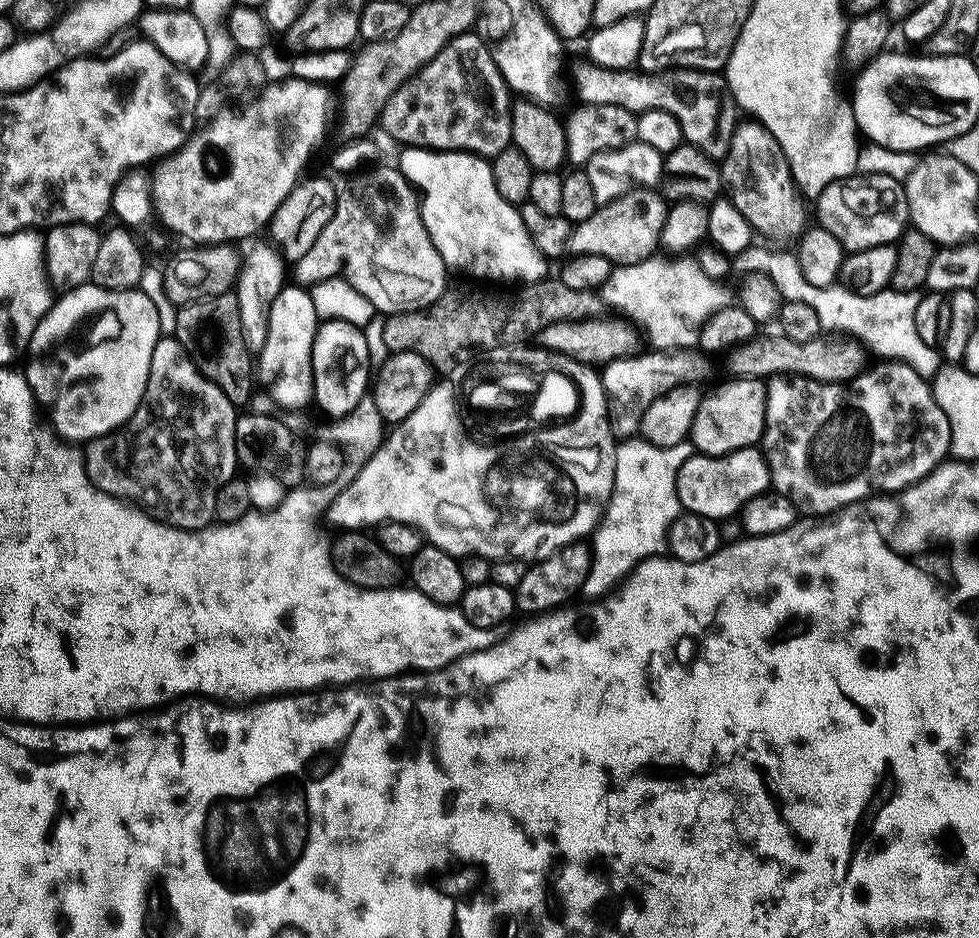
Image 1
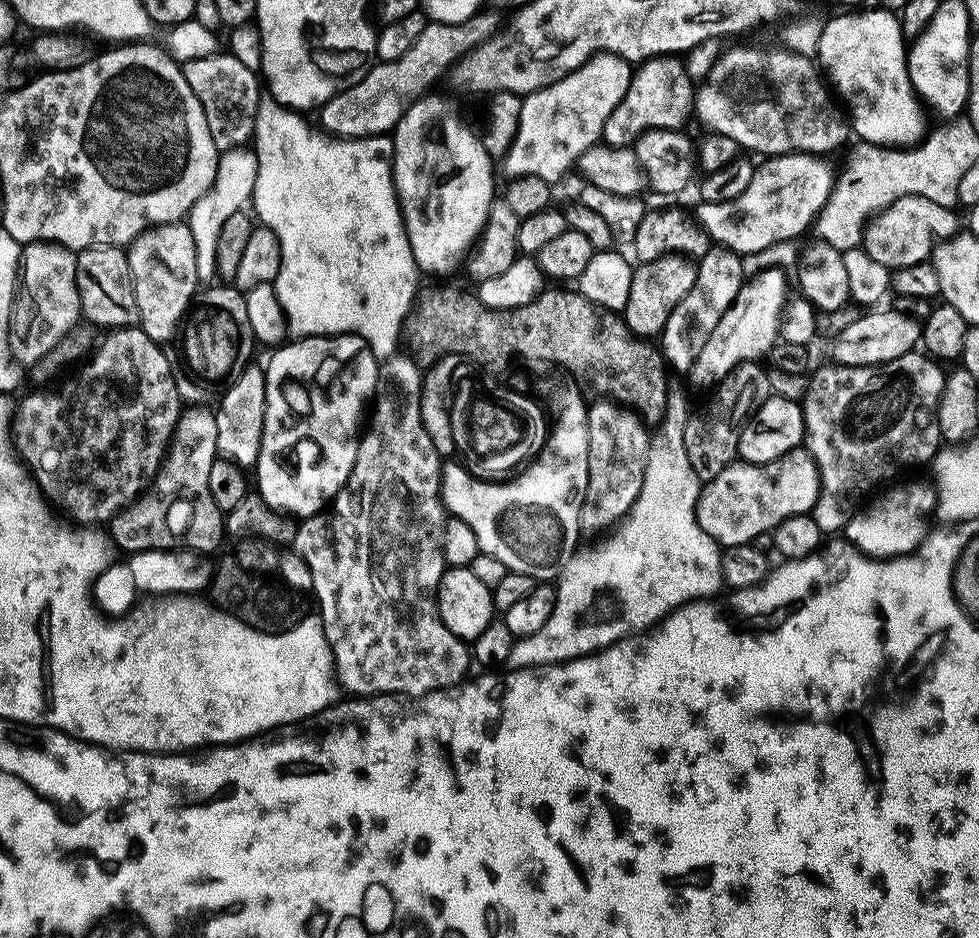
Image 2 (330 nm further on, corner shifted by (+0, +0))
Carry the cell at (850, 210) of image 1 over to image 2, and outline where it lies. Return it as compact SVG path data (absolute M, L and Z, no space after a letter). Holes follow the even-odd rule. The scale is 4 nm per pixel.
M903 196L868 221L862 247L874 262L882 262L890 270L923 264L938 242L949 240L958 232L956 214L953 209L938 206L938 202L930 202L930 198Z

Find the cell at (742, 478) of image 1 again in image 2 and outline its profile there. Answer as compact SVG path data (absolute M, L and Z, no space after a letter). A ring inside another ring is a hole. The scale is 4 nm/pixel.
M807 447L790 450L769 464L733 462L700 489L696 503L698 526L724 548L759 541L759 536L791 516L811 513L820 493L820 472Z

